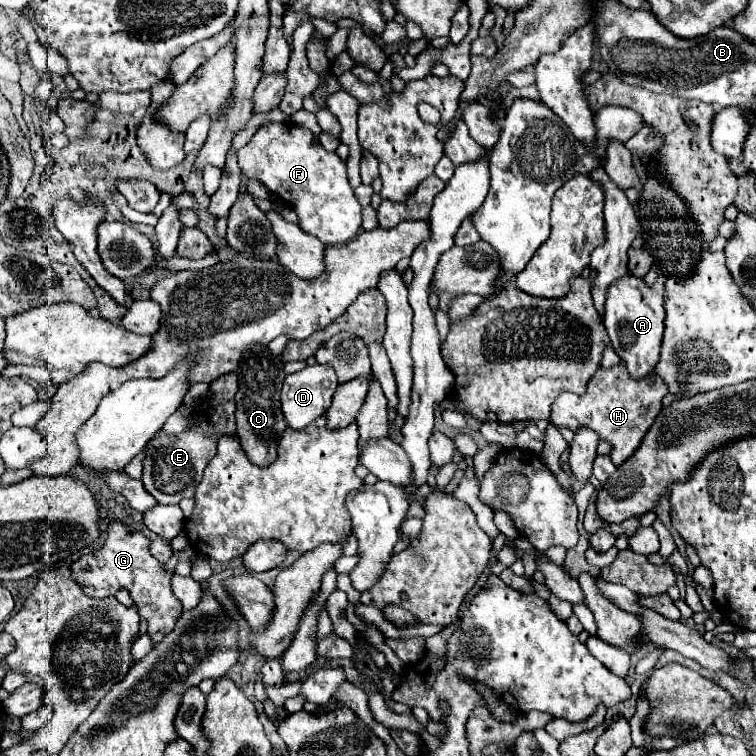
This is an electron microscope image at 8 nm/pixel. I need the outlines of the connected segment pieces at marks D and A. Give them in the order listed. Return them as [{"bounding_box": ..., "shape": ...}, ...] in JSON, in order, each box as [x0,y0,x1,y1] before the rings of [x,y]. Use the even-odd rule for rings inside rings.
[{"bounding_box":[281,365,337,429],"shape":[[[311,365],[305,367],[299,373],[287,375],[283,381],[283,389],[281,389],[281,411],[285,415],[285,421],[289,427],[295,429],[303,429],[307,427],[311,421],[315,421],[317,417],[321,417],[329,405],[331,405],[331,397],[337,389],[337,375],[335,369],[331,365]]]},{"bounding_box":[603,277,665,379],"shape":[[[623,277],[623,281],[615,281],[607,293],[607,305],[605,305],[605,319],[603,325],[609,333],[611,345],[615,353],[621,357],[621,361],[627,365],[627,371],[631,377],[641,379],[649,373],[653,373],[657,361],[659,361],[659,349],[661,349],[661,337],[663,337],[663,321],[665,321],[665,307],[663,307],[663,295],[653,291],[649,285],[643,283],[639,277]]]}]

